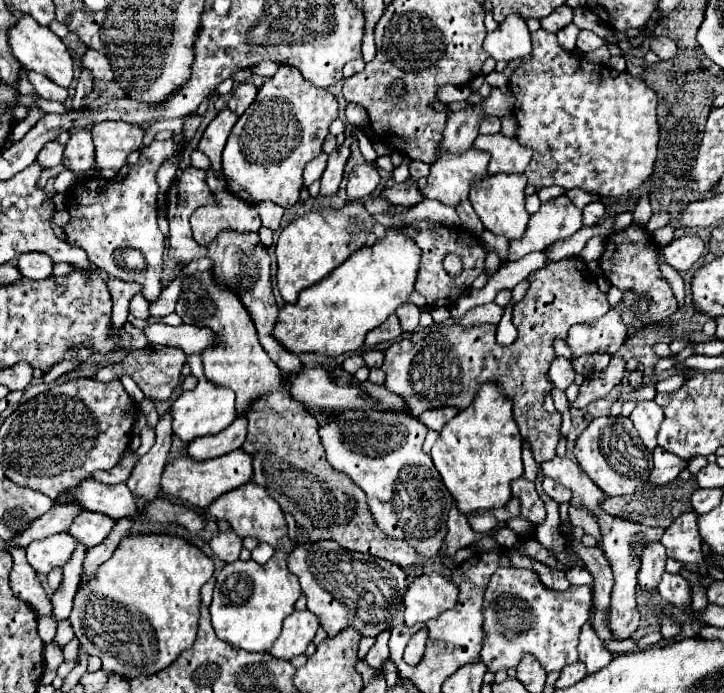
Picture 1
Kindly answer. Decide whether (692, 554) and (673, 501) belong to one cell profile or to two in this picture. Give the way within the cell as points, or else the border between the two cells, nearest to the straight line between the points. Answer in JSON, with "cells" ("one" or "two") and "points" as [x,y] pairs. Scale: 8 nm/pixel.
{"cells":"two","points":[[666,528],[668,528],[672,524],[672,521],[674,521],[674,519],[676,519],[678,515],[693,510]]}

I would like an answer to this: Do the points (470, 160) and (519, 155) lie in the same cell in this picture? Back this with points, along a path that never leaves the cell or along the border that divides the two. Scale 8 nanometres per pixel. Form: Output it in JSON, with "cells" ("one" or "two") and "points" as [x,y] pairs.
{"cells":"two","points":[[473,146],[477,150],[490,153],[491,159],[490,163],[488,163],[487,171],[489,174]]}

